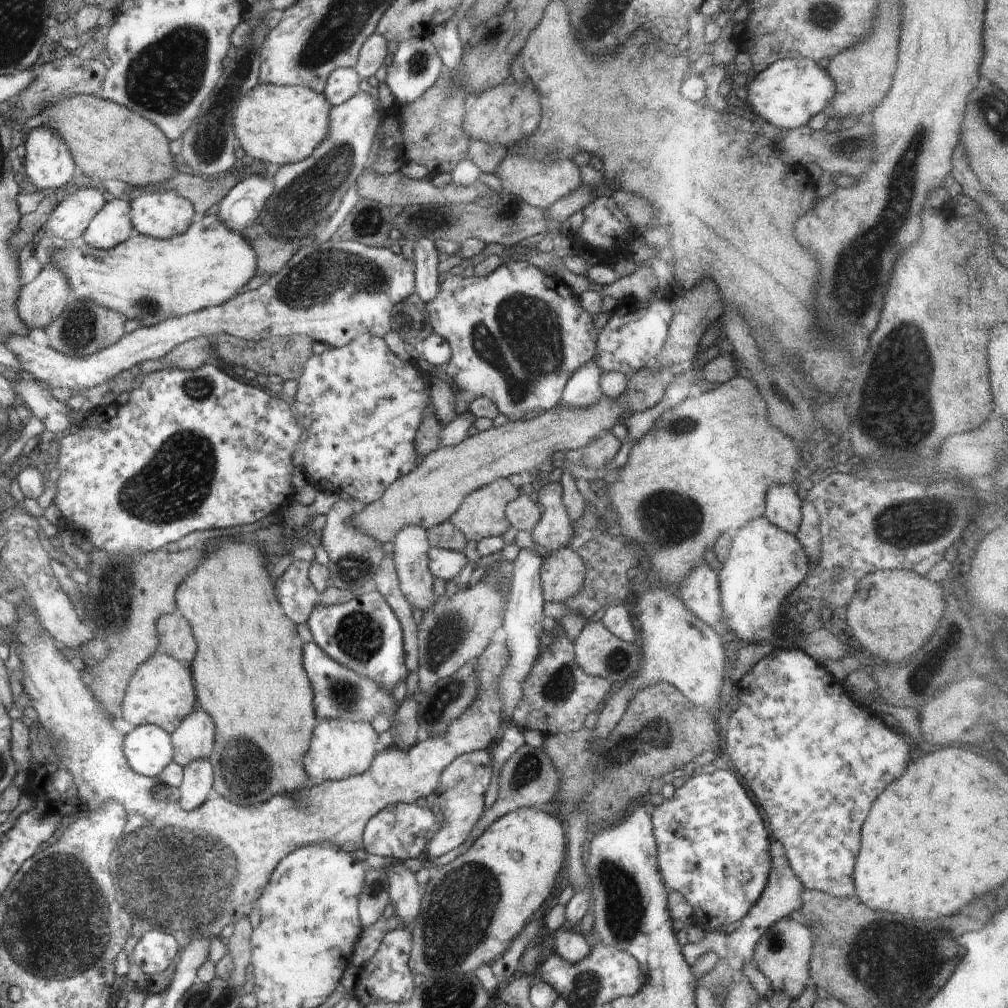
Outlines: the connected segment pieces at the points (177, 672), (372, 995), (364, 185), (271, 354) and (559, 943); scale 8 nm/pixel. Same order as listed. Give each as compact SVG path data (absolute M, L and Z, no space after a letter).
M156 652L130 678L119 715L133 728L149 724L160 726L171 733L178 728L186 716L196 709L196 702L196 692L189 665L181 663L170 655L159 655Z
M402 926L388 931L384 940L372 960L359 968L353 995L364 1006L368 1006L371 1001L377 1003L403 1003L408 1002L414 994L414 975L410 970L410 948L412 948L412 932L408 932L408 927Z
M364 171L364 174L360 174L358 182L358 194L361 200L368 198L368 200L374 200L374 202L380 202L384 206L398 206L398 208L408 205L434 205L434 204L468 204L468 202L474 202L485 195L491 195L493 197L493 191L484 185L482 182L476 182L471 186L456 186L451 183L446 188L438 188L434 186L431 181L431 177L426 179L408 180L404 178L400 171L394 172L394 174L388 174L388 176L380 176L380 174L374 174L374 172Z
M222 333L214 336L212 347L215 348L214 356L233 363L234 366L243 366L246 370L254 370L257 374L278 374L284 381L298 380L304 368L304 362L313 355L313 340L302 335L292 337L270 337L266 341L244 341L238 337Z
M565 927L554 932L553 935L556 953L560 954L570 964L578 964L591 951L592 938L590 935L582 934L578 929Z

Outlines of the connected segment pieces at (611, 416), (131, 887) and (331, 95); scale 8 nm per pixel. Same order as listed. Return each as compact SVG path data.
M652 363L641 368L640 372L631 374L628 388L618 398L611 400L604 397L598 402L598 406L592 406L588 410L568 410L556 405L536 418L507 421L503 426L492 427L486 432L478 431L456 446L438 446L421 458L410 474L390 484L376 502L365 505L358 514L354 514L354 526L380 544L393 542L395 534L403 526L418 524L429 529L448 521L468 494L497 478L507 479L520 472L552 471L556 466L552 461L554 452L582 448L593 438L600 436L600 432L611 430L625 416L644 412L658 404L666 388L672 384L673 376L672 371L663 369L656 372L656 369L659 370L659 366Z
M22 598L18 604L14 604L14 608L16 609L16 618L18 618L18 620L16 620L17 624L15 626L10 627L16 627L16 630L12 630L12 636L16 636L16 638L18 638L18 642L22 642L22 646L20 646L20 658L22 658L22 660L20 660L22 662L20 669L22 671L23 678L20 682L22 683L24 693L28 696L28 698L30 698L30 706L32 706L32 708L34 708L34 710L38 713L40 724L42 724L44 728L48 728L48 730L55 732L52 738L58 742L58 746L62 746L62 759L65 760L66 768L70 770L70 774L72 774L75 779L83 807L89 810L98 810L100 806L106 806L106 804L110 804L110 800L114 800L114 802L122 802L122 806L126 808L126 811L129 814L129 822L126 826L125 833L122 834L121 842L117 844L112 856L110 857L110 864L113 866L114 876L120 876L120 882L122 882L122 886L118 886L118 888L122 888L122 892L120 892L120 896L122 896L122 906L134 906L134 910L130 910L130 914L134 914L132 920L134 921L133 927L136 931L136 935L134 935L134 938L130 938L130 946L126 946L126 952L130 964L127 977L130 982L134 984L134 989L137 991L143 991L146 995L163 994L165 990L168 990L172 984L177 967L174 961L163 970L159 970L157 972L145 972L140 968L140 966L136 965L134 949L140 938L146 934L146 931L167 931L171 935L174 935L174 938L177 939L178 946L182 948L183 946L186 946L186 943L190 938L190 934L198 934L198 930L210 930L210 926L212 926L212 932L209 932L210 935L212 937L219 937L220 928L222 928L222 930L226 930L226 926L230 926L230 922L238 922L240 918L242 918L242 922L246 922L248 914L251 910L254 910L254 907L256 906L260 892L266 886L270 875L279 865L282 858L293 853L294 850L298 850L298 848L310 846L310 844L316 844L316 842L334 842L340 850L346 850L346 852L359 850L362 848L362 834L364 834L364 828L366 828L366 823L370 820L370 818L374 817L375 814L378 814L381 810L384 810L386 806L400 803L414 804L419 798L427 798L430 794L436 793L440 786L440 774L442 774L442 770L444 770L450 762L464 753L478 750L491 750L492 747L498 743L498 740L500 740L504 731L507 731L511 726L509 721L506 721L504 716L502 716L502 702L500 702L500 698L498 698L498 678L500 678L502 670L504 670L504 668L506 668L506 664L508 664L510 652L508 652L508 648L506 648L506 642L504 642L504 644L490 644L488 645L488 648L486 648L486 650L484 650L484 652L475 660L474 672L476 672L476 682L478 682L478 694L476 694L476 700L472 702L472 706L470 706L470 708L467 708L456 720L454 720L454 722L452 722L452 724L450 724L450 726L448 726L448 730L446 730L446 734L444 734L444 736L434 736L434 738L422 737L418 742L416 742L416 744L414 744L414 746L410 746L408 750L400 750L400 748L397 748L394 744L388 748L380 746L375 754L373 763L370 764L368 770L365 770L362 774L349 776L344 780L326 780L326 782L322 782L322 784L319 785L310 785L307 788L304 788L302 792L298 792L296 796L292 796L292 798L286 798L286 796L278 796L278 798L276 798L276 796L274 796L274 798L270 798L268 802L258 804L258 806L236 806L236 804L232 804L232 802L226 802L224 798L216 798L216 794L212 793L209 797L210 800L207 799L206 802L204 802L202 806L196 808L194 812L184 812L184 808L178 804L178 798L180 798L179 787L164 787L164 792L168 790L168 802L166 802L166 800L156 800L156 798L154 798L154 794L152 794L152 790L154 790L153 778L138 774L138 772L134 772L134 770L128 766L123 750L124 736L126 736L126 733L118 728L118 725L116 724L116 716L108 714L108 712L104 712L104 710L102 710L102 706L96 702L94 694L90 692L90 688L88 688L84 681L82 676L83 672L78 666L78 663L76 663L76 661L68 660L68 658L60 652L58 642L56 642L56 640L46 633L44 628L42 628L42 624L40 624L41 619L38 618L38 614L37 611L34 610L34 606L30 606L30 602L28 602L26 598Z
M340 67L333 70L329 74L323 90L330 106L340 106L352 98L354 94L360 91L358 85L361 79L354 68Z

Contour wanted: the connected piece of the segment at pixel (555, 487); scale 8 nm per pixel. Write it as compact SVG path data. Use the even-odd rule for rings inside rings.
M549 482L533 494L536 502L544 507L538 524L531 530L536 544L545 545L550 551L568 546L574 532L565 504L561 501L561 484Z

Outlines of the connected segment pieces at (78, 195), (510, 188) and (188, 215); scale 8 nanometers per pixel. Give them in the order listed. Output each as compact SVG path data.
M96 186L80 187L64 197L50 213L41 234L50 232L60 242L82 238L82 234L89 229L90 222L109 204L104 191Z
M519 151L515 152L514 156L507 154L500 162L495 175L502 182L503 193L513 194L516 199L522 199L536 208L546 209L557 200L566 198L568 194L576 192L580 186L585 185L580 176L580 170L573 160L558 160L558 162L544 164L534 158L524 157Z
M175 191L142 194L130 204L133 227L156 240L176 238L196 220L196 212L186 195Z

